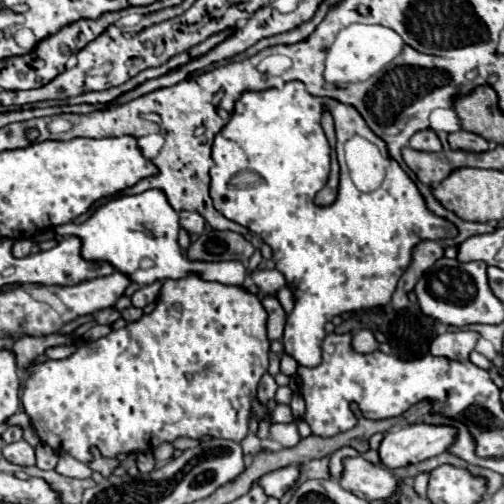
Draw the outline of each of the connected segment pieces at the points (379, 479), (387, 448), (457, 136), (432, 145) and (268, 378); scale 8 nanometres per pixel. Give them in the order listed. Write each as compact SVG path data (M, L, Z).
M360 455L344 459L342 467L344 471L340 477L340 485L366 501L386 499L394 491L398 491L398 479L394 473L372 465Z
M412 423L386 433L380 445L380 459L388 469L418 463L446 451L458 435L452 425Z
M456 131L456 133L450 133L448 135L448 143L452 149L462 149L462 151L474 151L474 153L480 153L480 151L486 151L488 149L488 143L476 135L476 133L468 133L468 131Z
M424 129L424 131L414 133L412 139L410 139L410 147L416 149L416 151L428 151L428 153L442 151L440 139L436 137L436 133L432 129Z
M266 373L266 375L260 379L260 385L258 385L258 393L256 393L258 403L262 403L262 405L264 405L264 403L268 403L268 401L274 397L276 389L278 389L278 385L276 385L274 377Z

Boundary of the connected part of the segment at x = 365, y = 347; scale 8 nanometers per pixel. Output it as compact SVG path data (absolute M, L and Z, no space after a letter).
M370 329L356 331L354 333L354 339L352 339L352 345L360 353L370 353L370 351L376 351L378 349L378 341L376 341L376 337L374 337L374 333Z

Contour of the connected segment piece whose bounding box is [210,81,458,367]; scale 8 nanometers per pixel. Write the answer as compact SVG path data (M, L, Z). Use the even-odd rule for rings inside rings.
M290 81L282 89L266 89L262 93L246 93L238 99L236 109L228 125L214 137L212 145L212 161L214 167L210 169L210 197L214 207L230 221L236 221L248 227L252 233L258 233L264 243L272 247L276 255L276 269L286 277L286 285L294 295L294 309L286 319L284 329L284 351L304 367L316 367L322 361L322 339L326 335L324 323L332 317L358 311L368 307L378 307L390 303L390 297L396 289L396 283L410 265L410 251L422 239L446 239L454 237L458 231L452 223L442 217L432 215L420 191L412 183L412 179L404 173L404 169L388 157L390 165L386 169L386 177L376 191L362 193L350 179L346 161L344 161L344 143L352 137L360 135L370 143L376 143L380 151L386 151L382 139L378 139L358 115L358 111L350 105L344 105L336 99L328 97L314 97L306 93L300 81ZM322 107L328 107L338 121L338 161L340 161L340 191L338 199L328 207L314 205L314 195L327 183L330 172L331 148L320 124ZM238 171L254 171L262 177L260 185L254 187L228 187L230 177Z

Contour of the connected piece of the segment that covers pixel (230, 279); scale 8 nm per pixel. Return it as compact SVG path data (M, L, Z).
M148 189L140 195L120 195L118 199L114 197L102 203L82 225L66 223L54 231L58 235L78 237L82 241L82 259L106 261L138 285L182 279L190 273L204 281L216 281L224 285L242 285L246 281L246 269L242 263L202 263L190 261L182 255L178 241L174 241L174 233L180 233L178 213L170 207L162 189Z

